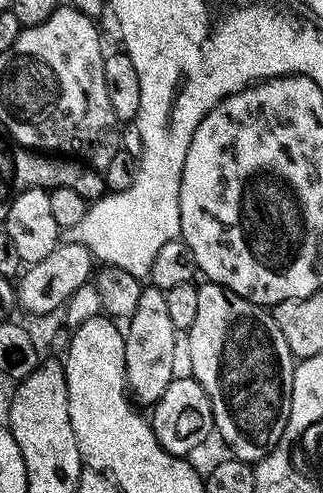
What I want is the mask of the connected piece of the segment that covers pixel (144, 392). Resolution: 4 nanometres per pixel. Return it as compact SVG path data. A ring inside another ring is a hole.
M153 286L145 287L140 296L139 307L136 308L136 315L129 319L125 331L125 362L127 386L130 387L131 395L148 403L148 406L157 405L175 380L173 376L175 332L165 291Z

